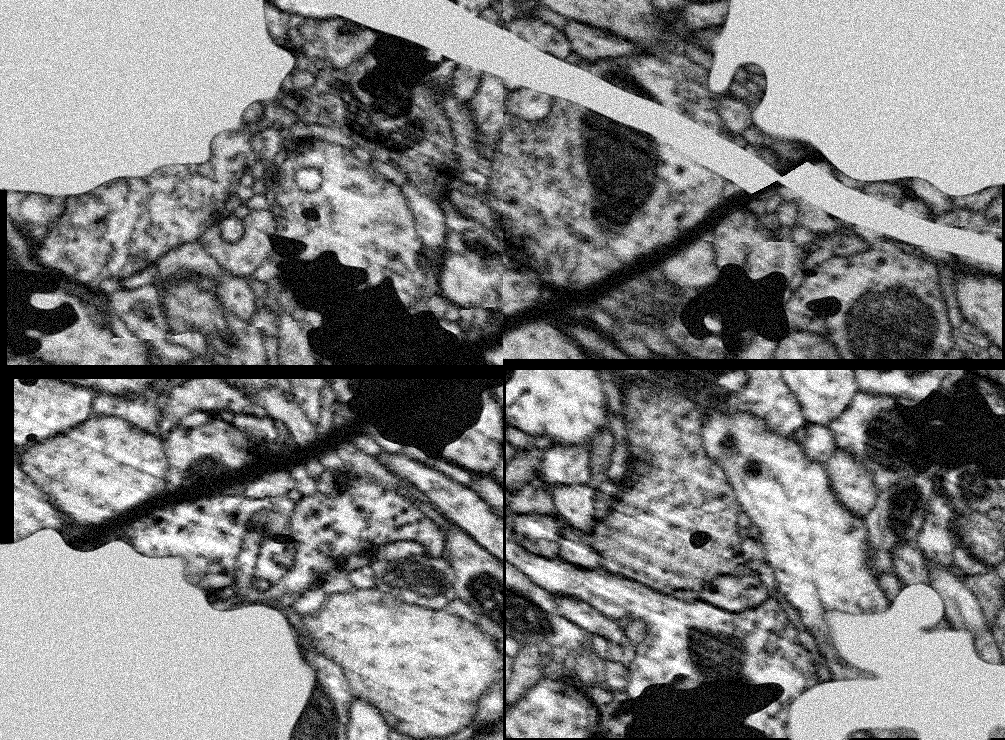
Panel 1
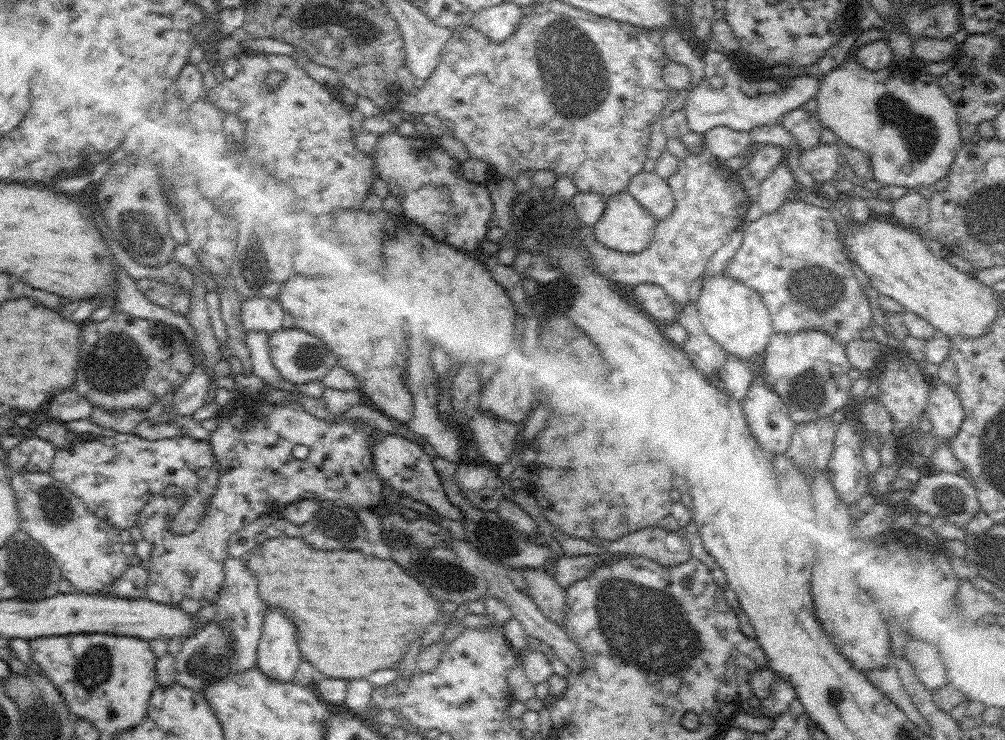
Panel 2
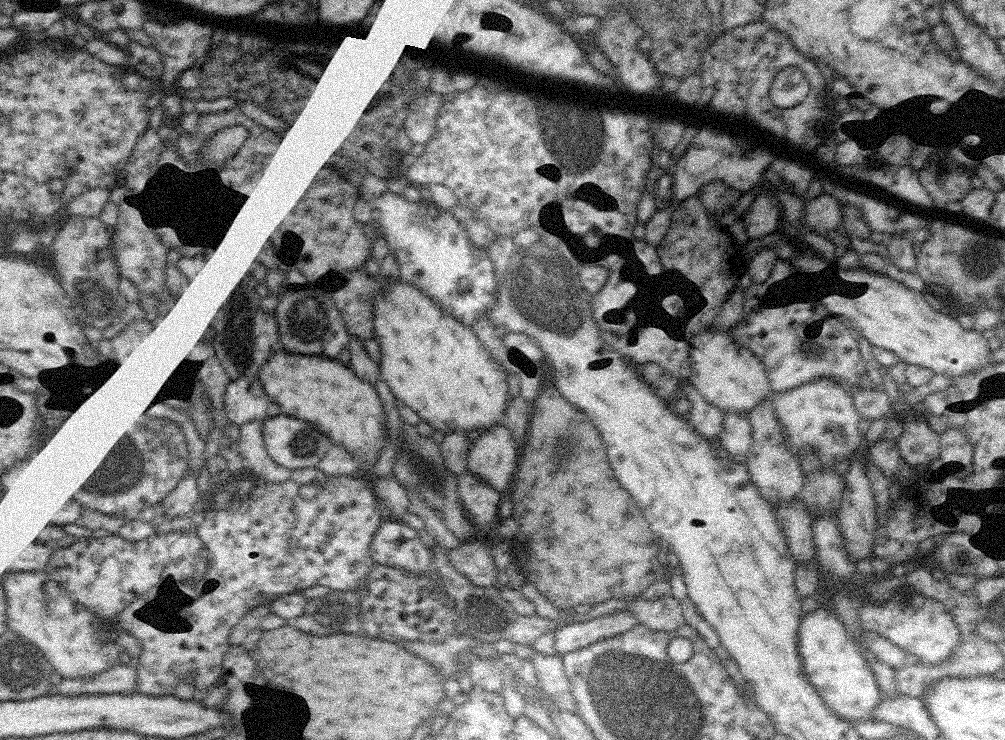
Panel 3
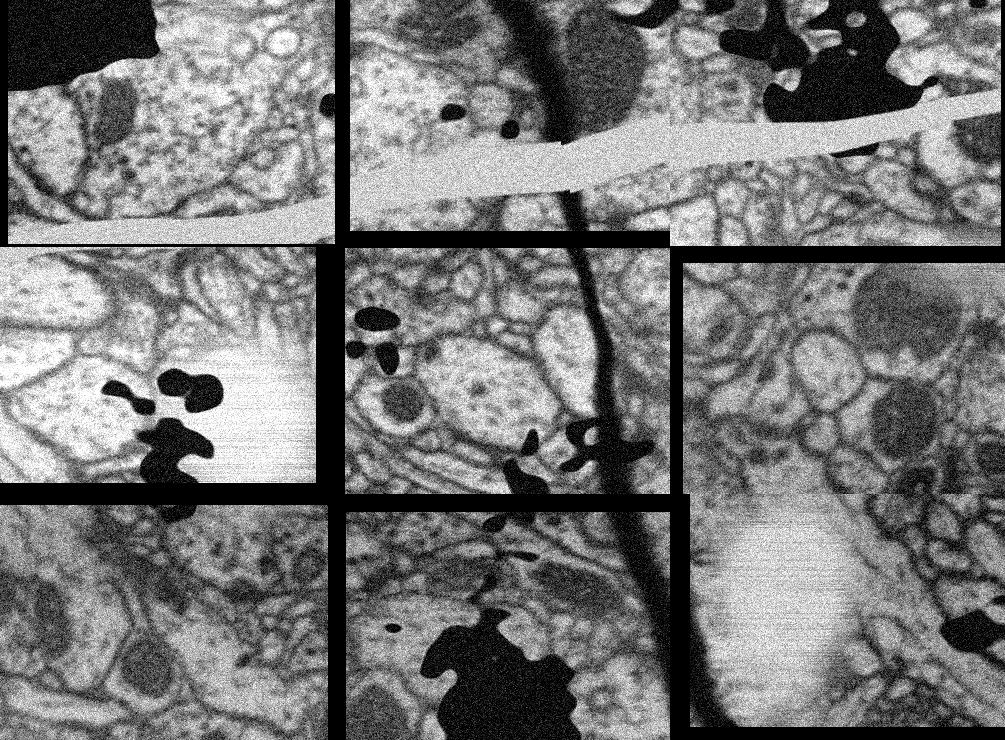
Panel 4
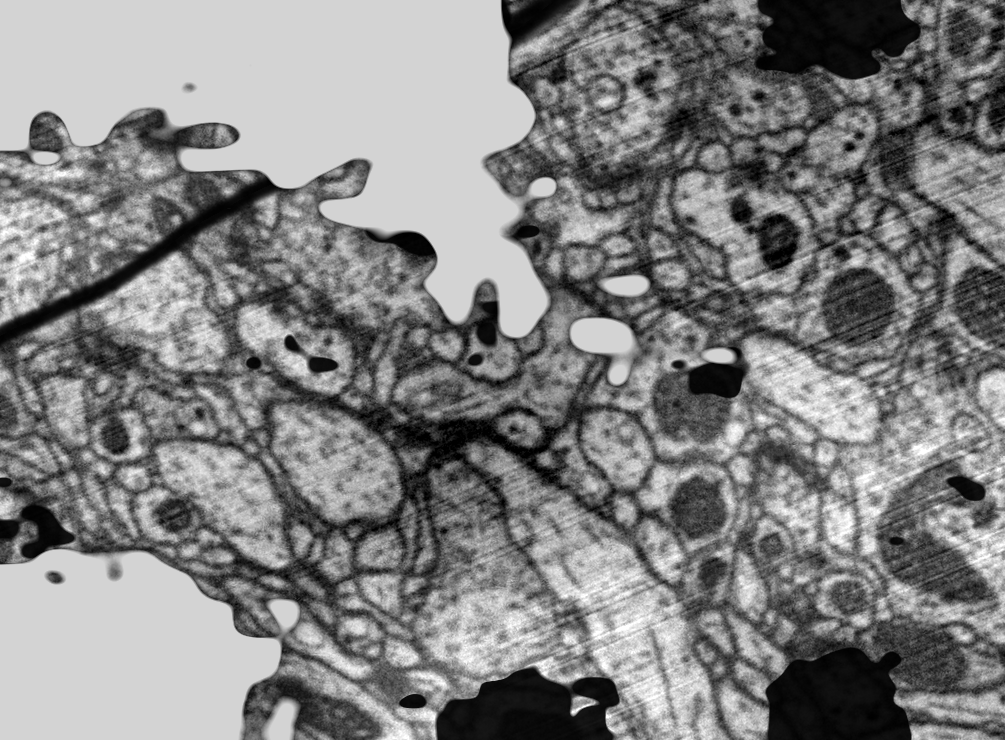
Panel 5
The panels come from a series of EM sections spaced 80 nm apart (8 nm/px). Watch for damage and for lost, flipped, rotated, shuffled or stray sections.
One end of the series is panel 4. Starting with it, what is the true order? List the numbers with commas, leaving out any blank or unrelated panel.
4, 1, 5, 2, 3

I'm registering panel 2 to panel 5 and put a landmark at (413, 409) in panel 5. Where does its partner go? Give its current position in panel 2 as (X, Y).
(540, 270)

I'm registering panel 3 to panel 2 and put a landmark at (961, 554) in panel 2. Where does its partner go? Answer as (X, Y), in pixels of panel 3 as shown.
(973, 617)

